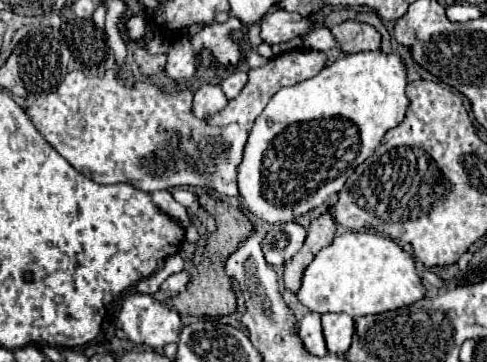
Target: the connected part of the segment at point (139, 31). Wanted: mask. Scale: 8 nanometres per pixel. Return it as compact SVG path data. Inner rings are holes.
M133 16L125 22L125 30L127 30L127 36L131 40L141 40L145 36L145 18L143 16Z

